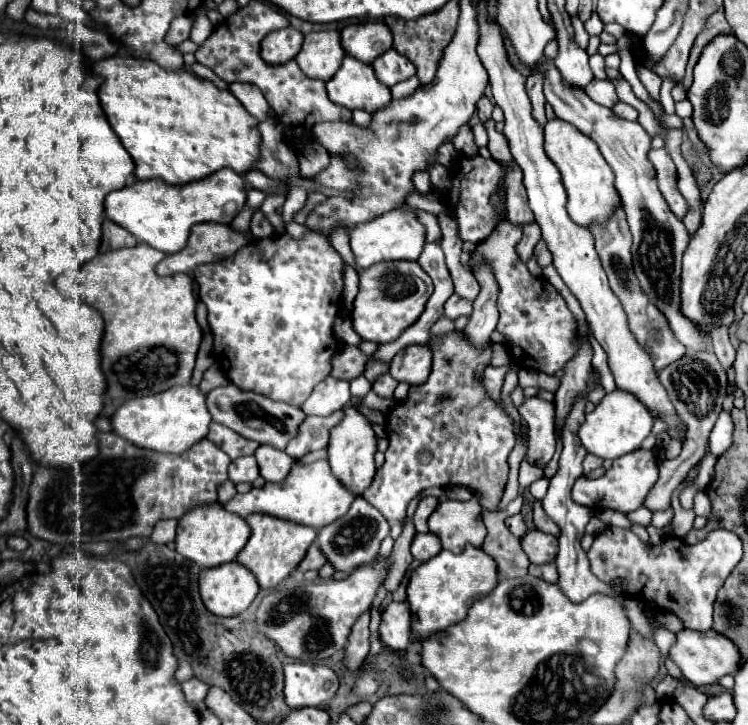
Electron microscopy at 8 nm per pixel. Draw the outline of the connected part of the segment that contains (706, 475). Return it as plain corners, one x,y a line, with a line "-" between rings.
710,456
710,458
712,458
712,460
700,460
700,464
698,464
698,480
696,480
694,484
698,484
698,488
700,488
700,490
704,490
704,488
706,488
708,480
712,478
712,472
714,472
716,458
714,458
714,456

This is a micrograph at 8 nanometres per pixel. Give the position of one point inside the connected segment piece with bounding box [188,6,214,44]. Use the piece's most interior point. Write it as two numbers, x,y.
202,29

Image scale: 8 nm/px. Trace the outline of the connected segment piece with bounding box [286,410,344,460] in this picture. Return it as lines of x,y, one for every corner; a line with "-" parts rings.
342,410
334,412
332,416
320,418
320,416
308,416
304,420
304,424
300,426
300,432
294,440
290,440
286,454
294,460
300,460
304,454
326,448
328,440
330,440
330,428
336,426
340,422
340,418
344,416

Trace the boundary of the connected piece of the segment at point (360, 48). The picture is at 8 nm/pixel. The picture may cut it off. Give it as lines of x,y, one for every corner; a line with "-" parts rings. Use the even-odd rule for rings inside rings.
366,22
366,24
352,24
342,30
342,48
366,62
372,64
380,54
392,48
392,32
384,22

